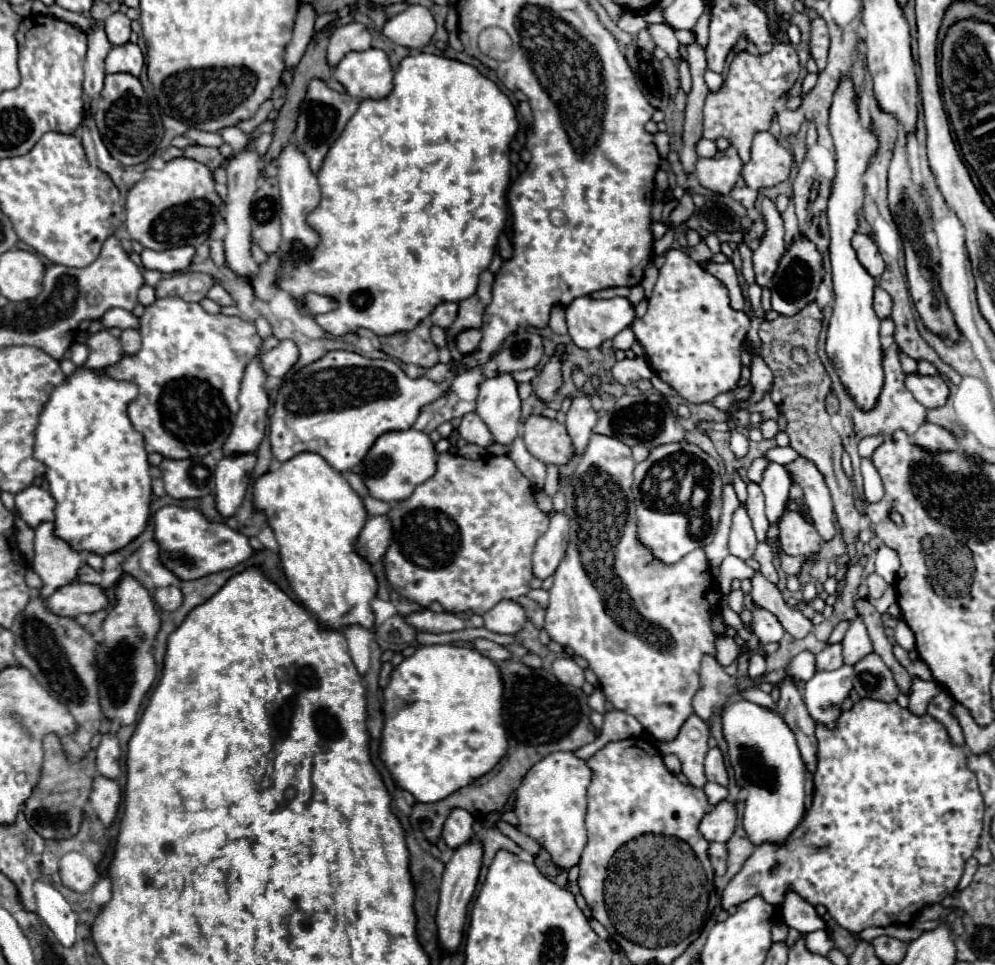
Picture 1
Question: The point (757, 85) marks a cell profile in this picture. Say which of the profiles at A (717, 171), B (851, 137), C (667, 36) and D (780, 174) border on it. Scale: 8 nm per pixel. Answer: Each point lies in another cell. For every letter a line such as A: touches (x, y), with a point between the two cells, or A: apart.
A: touches (737, 153)
B: apart
C: apart
D: touches (751, 144)

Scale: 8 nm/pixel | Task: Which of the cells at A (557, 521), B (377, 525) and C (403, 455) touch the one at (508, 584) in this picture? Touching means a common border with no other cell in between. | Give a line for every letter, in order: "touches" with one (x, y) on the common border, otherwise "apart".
A: touches (534, 548)
B: touches (390, 536)
C: touches (420, 483)

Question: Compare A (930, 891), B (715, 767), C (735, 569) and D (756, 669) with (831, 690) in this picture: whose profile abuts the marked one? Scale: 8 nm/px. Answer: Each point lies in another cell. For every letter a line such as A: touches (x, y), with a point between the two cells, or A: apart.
A: touches (836, 723)
B: apart
C: apart
D: apart

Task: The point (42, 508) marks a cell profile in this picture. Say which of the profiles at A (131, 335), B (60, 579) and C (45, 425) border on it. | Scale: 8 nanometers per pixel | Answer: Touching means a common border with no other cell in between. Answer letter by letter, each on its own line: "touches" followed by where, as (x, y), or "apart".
A: apart
B: touches (43, 522)
C: touches (53, 501)

